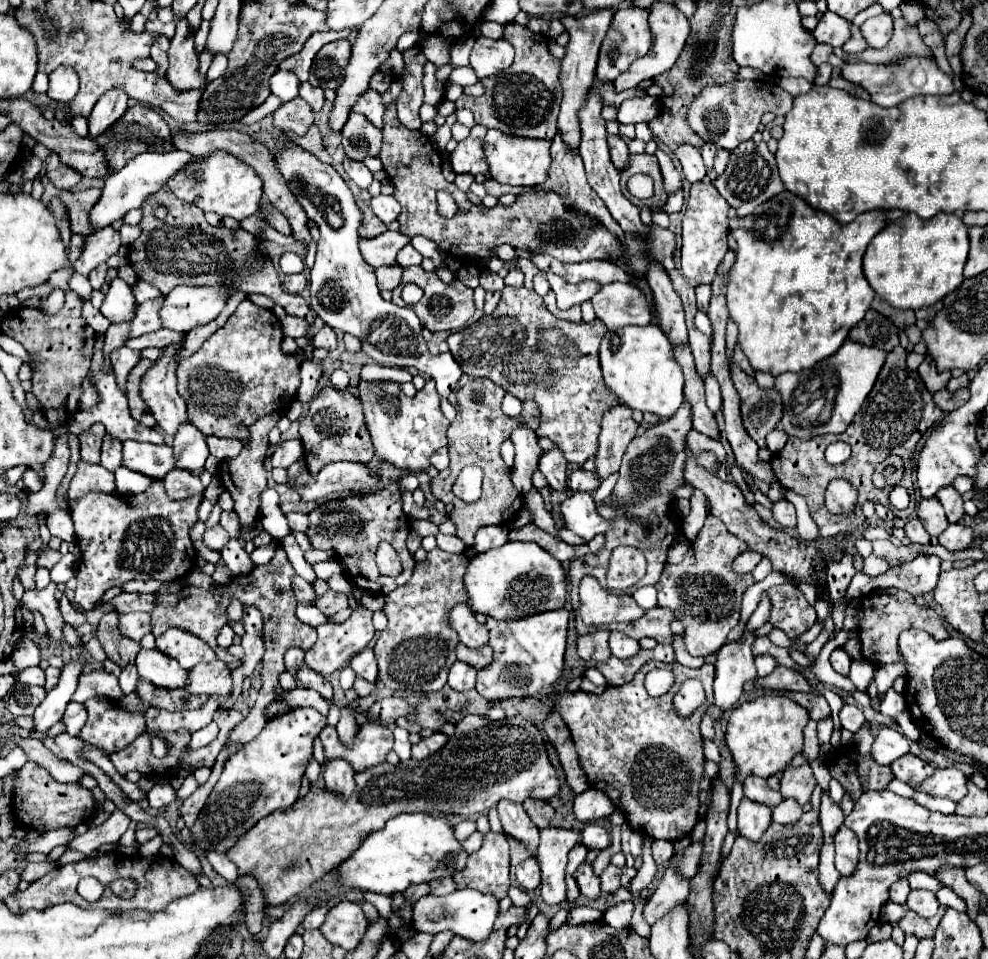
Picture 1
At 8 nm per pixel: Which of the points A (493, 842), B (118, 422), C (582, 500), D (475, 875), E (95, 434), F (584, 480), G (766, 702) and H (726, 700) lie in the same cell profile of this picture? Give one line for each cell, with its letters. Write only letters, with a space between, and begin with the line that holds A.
A D
B
C
E
F
G
H

